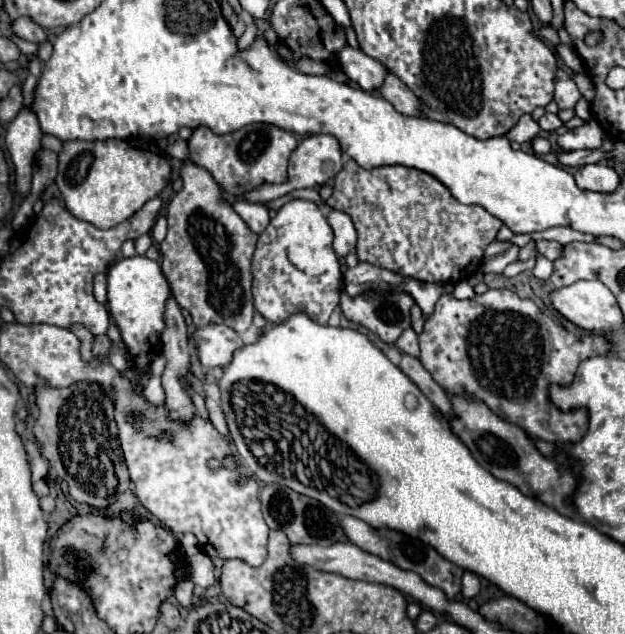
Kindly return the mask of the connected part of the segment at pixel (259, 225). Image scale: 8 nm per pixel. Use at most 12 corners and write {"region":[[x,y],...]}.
{"region":[[236,200],[234,210],[260,234],[270,222],[268,208]]}

